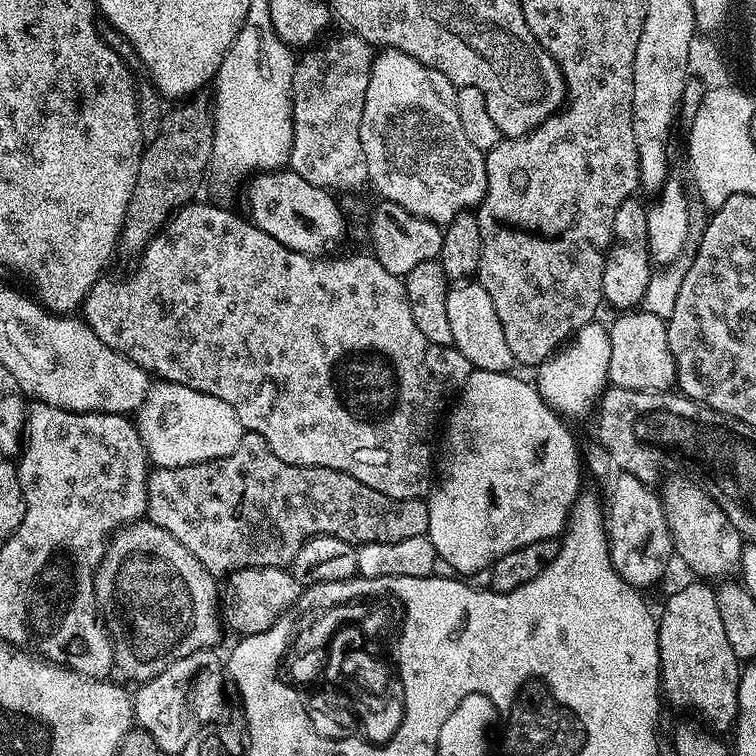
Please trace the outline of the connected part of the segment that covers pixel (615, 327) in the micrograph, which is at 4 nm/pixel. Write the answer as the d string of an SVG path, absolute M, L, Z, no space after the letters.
M628 310L607 325L610 340L608 384L626 390L663 392L676 384L676 363L668 345L668 326L662 317Z

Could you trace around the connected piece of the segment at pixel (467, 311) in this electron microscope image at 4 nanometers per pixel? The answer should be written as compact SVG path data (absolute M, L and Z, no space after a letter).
M461 278L449 283L446 314L449 315L453 347L456 347L475 369L509 372L515 367L516 363L502 331L502 322L494 309L493 299L477 279Z

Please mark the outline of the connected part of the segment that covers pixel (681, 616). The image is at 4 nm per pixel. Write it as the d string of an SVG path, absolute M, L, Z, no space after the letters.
M692 582L684 584L664 604L664 613L659 613L658 650L660 651L660 683L663 695L676 708L689 708L697 712L699 719L709 729L724 734L736 723L738 714L738 686L742 661L735 656L729 639L726 638L725 627L718 612L718 602L713 585L708 582Z

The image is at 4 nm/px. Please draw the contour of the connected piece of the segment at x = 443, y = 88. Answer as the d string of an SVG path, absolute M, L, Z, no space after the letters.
M384 48L372 57L360 123L370 184L381 192L379 195L383 199L441 226L448 224L458 213L475 209L486 194L485 153L478 151L462 131L456 109L456 89L457 85L450 83L438 70L418 62L418 58L402 54L397 48Z

